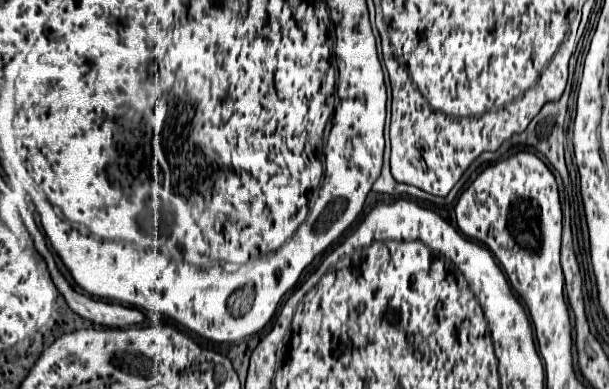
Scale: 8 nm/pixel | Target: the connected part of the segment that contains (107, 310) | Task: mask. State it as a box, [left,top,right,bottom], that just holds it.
[20,212,144,328]

